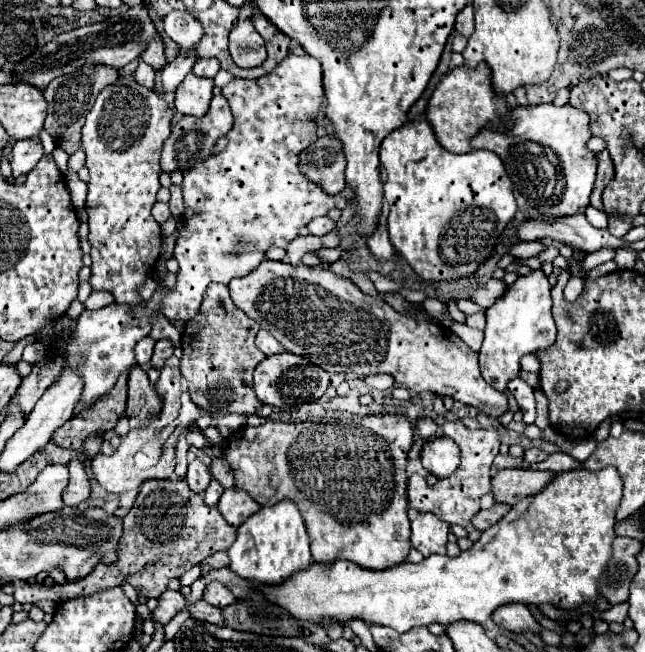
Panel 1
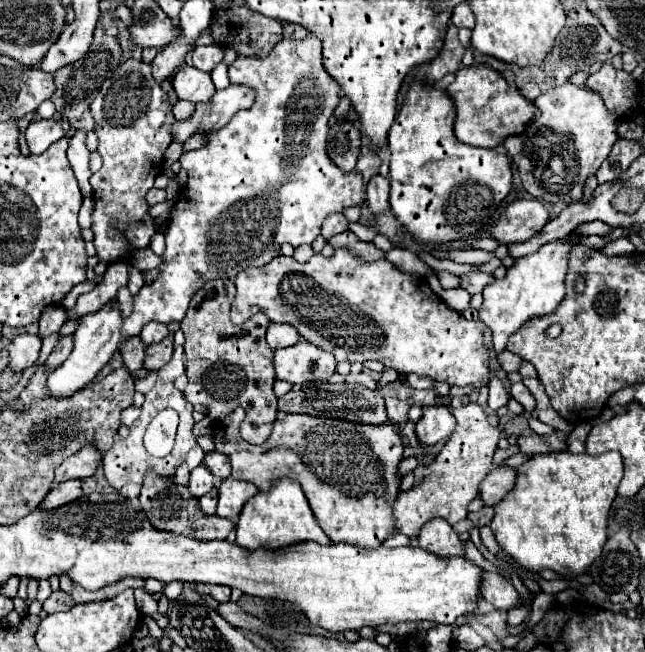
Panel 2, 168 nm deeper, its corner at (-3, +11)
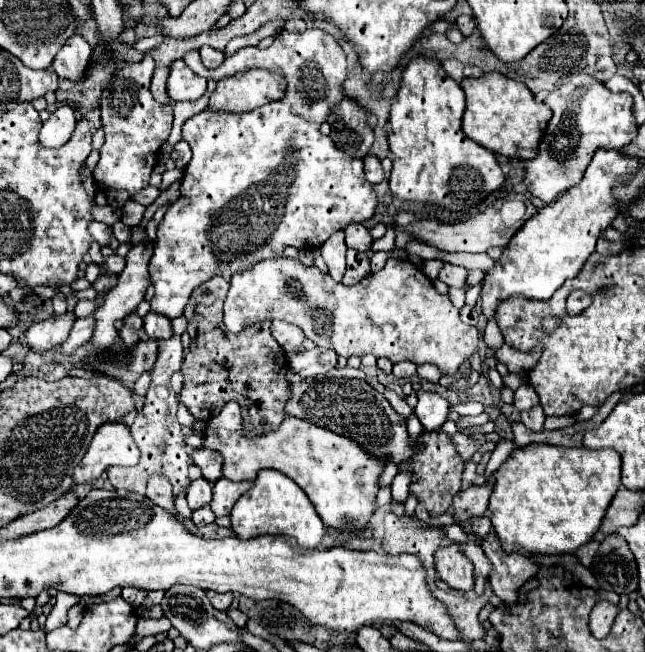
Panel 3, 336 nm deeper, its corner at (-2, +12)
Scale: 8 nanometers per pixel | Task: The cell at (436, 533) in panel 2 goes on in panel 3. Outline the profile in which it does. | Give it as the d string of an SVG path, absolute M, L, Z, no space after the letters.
M452 542L448 546L440 546L434 552L434 564L438 576L456 590L470 590L474 586L474 574L472 564L466 560L466 554L462 554L460 544Z

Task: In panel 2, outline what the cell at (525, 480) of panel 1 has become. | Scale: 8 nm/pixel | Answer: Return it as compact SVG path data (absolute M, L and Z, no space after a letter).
M497 467L481 481L479 499L485 505L495 505L513 489L513 483L515 483L515 469Z

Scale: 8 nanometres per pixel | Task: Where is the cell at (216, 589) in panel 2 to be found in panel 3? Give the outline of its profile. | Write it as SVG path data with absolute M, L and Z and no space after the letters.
M208 590L206 594L208 594L210 602L212 602L218 610L226 610L226 608L230 606L230 602L234 600L234 596L232 596L232 594L222 594L222 592L216 592L216 594L214 594L214 592L210 592L210 590Z

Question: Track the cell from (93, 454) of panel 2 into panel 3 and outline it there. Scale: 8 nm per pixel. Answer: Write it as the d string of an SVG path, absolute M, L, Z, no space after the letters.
M114 422L102 424L94 434L86 456L74 468L74 484L96 480L108 466L134 466L140 458L140 452L128 432L128 426Z

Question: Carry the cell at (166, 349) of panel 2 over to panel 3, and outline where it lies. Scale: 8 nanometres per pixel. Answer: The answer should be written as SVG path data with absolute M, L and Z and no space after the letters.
M140 340L132 350L128 350L122 342L116 342L114 348L108 350L92 350L86 354L86 368L96 370L100 374L116 376L128 388L148 370L152 370L158 356L156 340Z

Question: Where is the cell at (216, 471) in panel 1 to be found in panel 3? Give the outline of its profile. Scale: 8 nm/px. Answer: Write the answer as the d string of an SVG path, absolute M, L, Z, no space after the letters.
M198 448L192 450L192 460L196 466L200 466L202 476L210 482L216 482L218 478L222 478L222 456L214 450L208 448Z

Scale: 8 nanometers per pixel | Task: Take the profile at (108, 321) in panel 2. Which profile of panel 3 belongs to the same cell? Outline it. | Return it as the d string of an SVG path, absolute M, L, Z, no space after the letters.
M152 242L136 244L136 246L130 248L130 252L126 256L126 268L122 270L122 274L118 274L118 284L104 294L102 304L96 306L96 310L94 310L94 334L88 342L88 346L92 346L92 348L110 348L118 340L118 332L114 328L114 322L120 320L120 318L126 318L142 302L144 292L150 284L150 276L148 276L150 256L152 256Z

